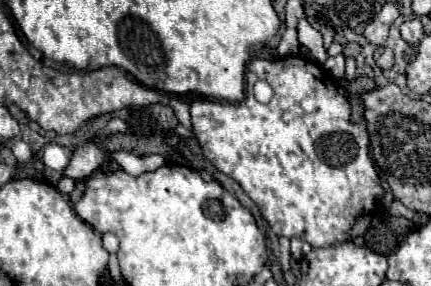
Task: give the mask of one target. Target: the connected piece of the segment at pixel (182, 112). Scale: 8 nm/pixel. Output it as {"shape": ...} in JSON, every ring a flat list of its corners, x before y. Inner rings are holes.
{"shape":[[171,98,171,108,175,110,175,114,177,114,177,118,179,118,179,122,187,128,187,130,191,130,191,118,189,118,189,104,185,102,185,100,181,100,181,98]]}

